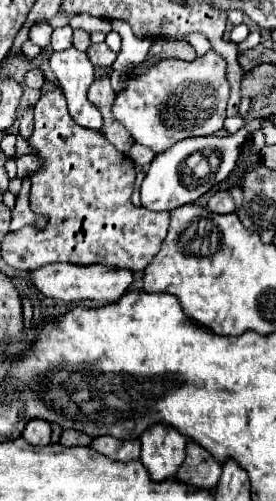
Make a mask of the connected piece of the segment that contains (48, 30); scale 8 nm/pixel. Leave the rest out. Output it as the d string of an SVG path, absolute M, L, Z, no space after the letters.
M39 20L35 22L31 28L29 28L29 40L39 44L41 48L47 48L49 42L51 42L51 36L53 33L53 28L49 24L49 20Z

